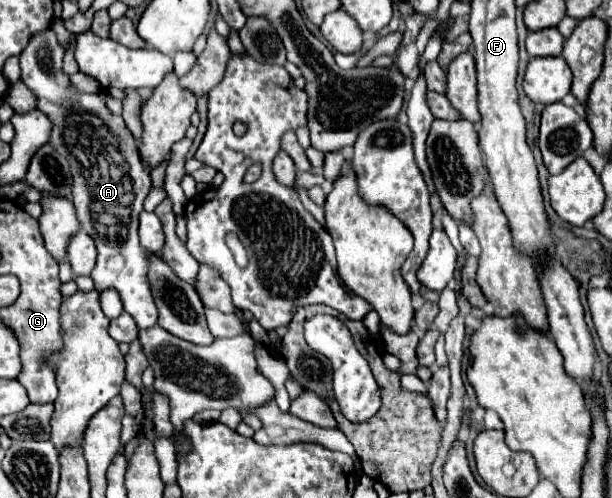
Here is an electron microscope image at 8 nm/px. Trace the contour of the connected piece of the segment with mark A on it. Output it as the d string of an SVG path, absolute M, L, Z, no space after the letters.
M55 32L37 34L31 46L23 50L21 80L37 96L37 110L41 110L53 124L49 144L67 158L73 176L73 204L81 228L95 238L97 264L91 272L95 288L101 292L113 288L121 294L125 312L133 316L139 328L157 324L157 308L151 296L147 278L149 258L139 244L139 214L151 190L151 178L139 162L137 142L127 130L121 116L115 116L105 106L99 94L87 94L71 86L63 72L63 46Z

